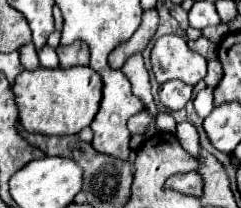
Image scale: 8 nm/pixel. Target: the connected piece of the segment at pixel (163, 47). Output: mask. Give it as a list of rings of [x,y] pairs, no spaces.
[[[163,35],[151,49],[151,65],[157,83],[179,79],[187,85],[197,85],[207,73],[207,61],[191,51],[179,35]]]

